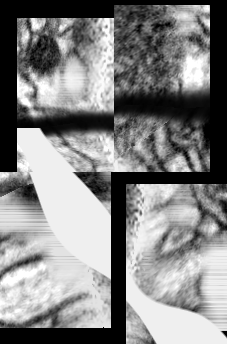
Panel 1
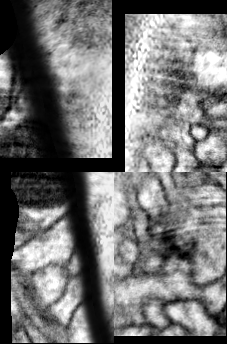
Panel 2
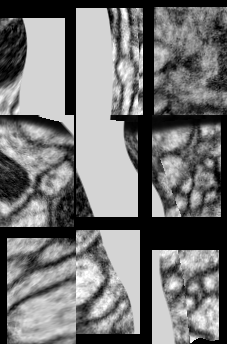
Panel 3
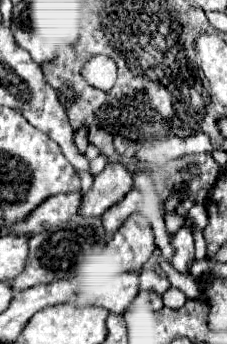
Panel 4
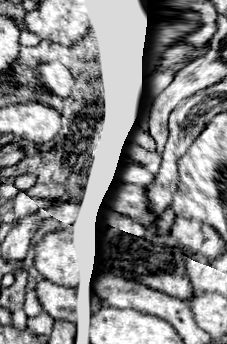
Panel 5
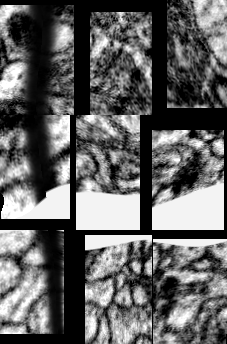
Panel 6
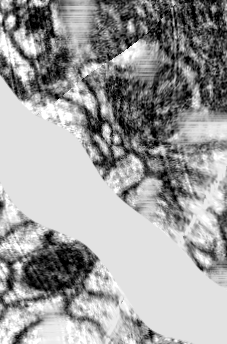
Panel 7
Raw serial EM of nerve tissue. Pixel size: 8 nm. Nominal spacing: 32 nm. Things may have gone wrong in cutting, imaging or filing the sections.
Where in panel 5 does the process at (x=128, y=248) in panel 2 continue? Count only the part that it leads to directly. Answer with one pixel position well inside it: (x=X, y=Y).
(x=31, y=306)

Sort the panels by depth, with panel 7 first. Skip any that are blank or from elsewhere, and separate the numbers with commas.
7, 6, 4, 1, 2, 5, 3

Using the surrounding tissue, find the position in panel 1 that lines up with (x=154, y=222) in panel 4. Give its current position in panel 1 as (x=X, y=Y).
(x=145, y=159)

